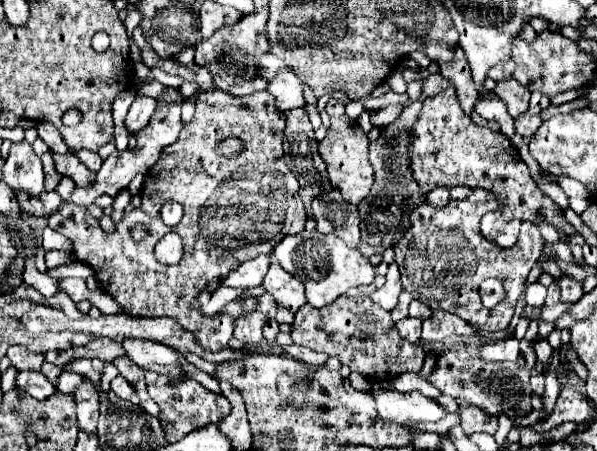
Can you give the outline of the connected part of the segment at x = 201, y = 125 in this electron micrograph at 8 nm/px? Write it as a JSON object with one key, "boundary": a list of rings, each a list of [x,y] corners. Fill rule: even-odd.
{"boundary":[[[211,88],[197,98],[195,116],[189,124],[183,126],[179,140],[175,144],[167,146],[161,152],[161,158],[157,160],[157,164],[153,168],[149,168],[149,172],[145,174],[143,204],[139,208],[125,213],[121,222],[115,226],[113,234],[105,233],[99,220],[93,218],[85,208],[81,208],[77,204],[69,204],[69,202],[65,202],[53,216],[49,216],[47,224],[49,224],[49,228],[53,228],[55,232],[61,232],[63,236],[67,236],[73,242],[75,259],[88,264],[93,269],[101,290],[111,294],[115,298],[115,302],[123,308],[123,312],[127,312],[131,316],[169,316],[173,320],[177,320],[185,330],[189,330],[193,334],[201,334],[201,336],[197,336],[197,342],[207,352],[225,350],[225,348],[229,348],[227,342],[233,336],[233,320],[253,312],[255,300],[253,300],[253,296],[245,298],[247,310],[243,310],[237,302],[231,302],[231,308],[225,314],[205,318],[201,314],[197,294],[205,288],[215,290],[219,284],[217,280],[221,276],[227,276],[229,270],[233,270],[235,266],[239,266],[241,262],[245,262],[249,258],[255,258],[259,254],[269,254],[275,248],[275,244],[281,242],[283,236],[297,234],[305,228],[307,214],[305,214],[305,206],[297,194],[299,184],[297,184],[297,178],[291,174],[291,170],[285,166],[284,162],[283,128],[285,128],[285,120],[279,114],[279,110],[275,108],[273,96],[267,94],[265,90],[253,92],[249,96],[233,96],[233,94],[227,94],[219,88]],[[225,138],[239,138],[243,142],[243,150],[239,150],[239,153],[230,157],[219,157],[217,146]],[[247,184],[249,184],[249,204],[243,202],[243,200],[247,200],[245,198]],[[169,198],[179,202],[185,210],[181,222],[175,228],[165,226],[159,218],[159,210],[161,210],[163,202]],[[137,222],[147,226],[149,235],[139,242],[133,242],[130,230]],[[171,230],[175,230],[183,238],[185,254],[177,266],[163,266],[155,260],[154,247],[157,236],[165,236]]]}

